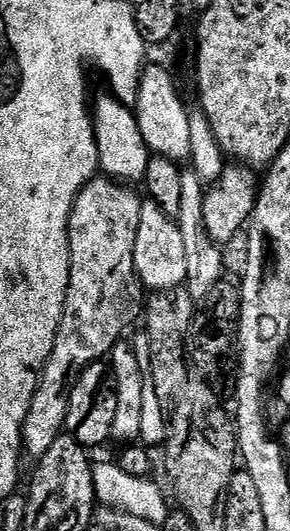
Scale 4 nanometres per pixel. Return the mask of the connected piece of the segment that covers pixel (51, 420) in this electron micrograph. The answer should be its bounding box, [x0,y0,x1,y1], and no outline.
[22,175,144,459]

